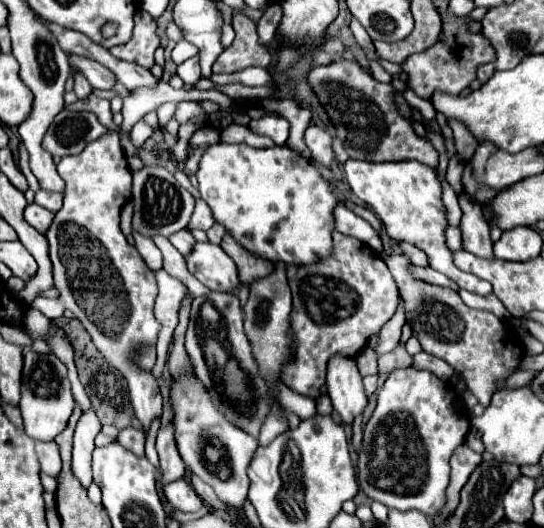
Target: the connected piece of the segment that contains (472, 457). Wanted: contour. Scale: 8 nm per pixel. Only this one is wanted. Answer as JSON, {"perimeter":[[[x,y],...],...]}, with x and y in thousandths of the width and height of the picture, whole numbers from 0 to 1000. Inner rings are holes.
{"perimeter":[[[855,839],[833,858],[829,866],[829,915],[822,922],[822,960],[814,968],[836,968],[844,953],[844,930],[858,915],[862,900],[873,892],[873,884],[884,877],[884,862],[866,854]]]}

